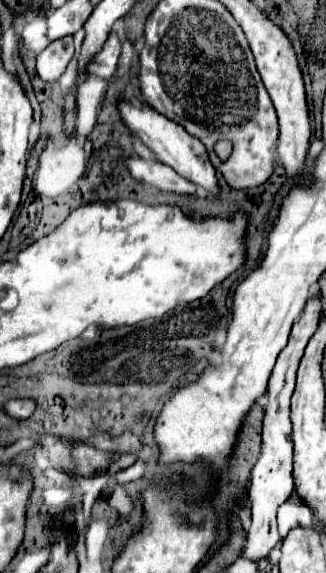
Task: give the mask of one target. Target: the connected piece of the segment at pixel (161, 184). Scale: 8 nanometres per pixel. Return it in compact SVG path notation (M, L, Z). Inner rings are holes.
M128 158L126 160L130 174L144 184L150 184L158 190L164 192L174 192L174 194L196 194L196 186L182 176L178 176L172 168L168 168L162 162L148 162L148 160L138 160L138 158Z

